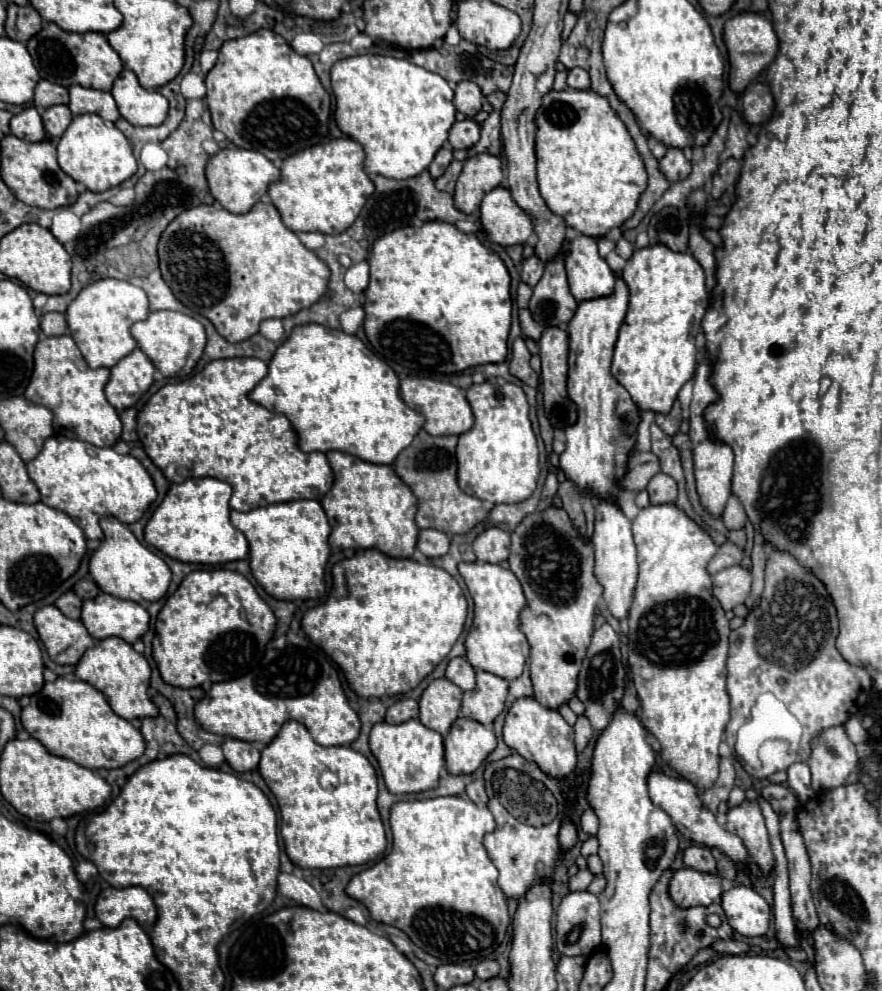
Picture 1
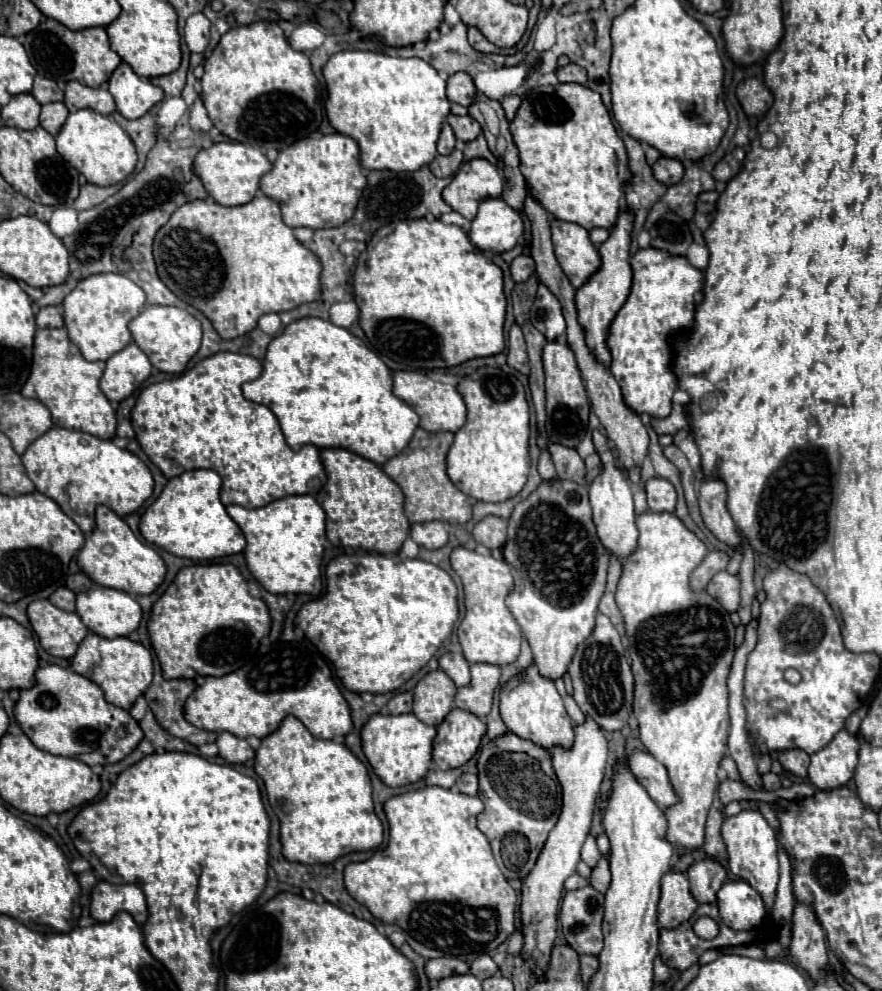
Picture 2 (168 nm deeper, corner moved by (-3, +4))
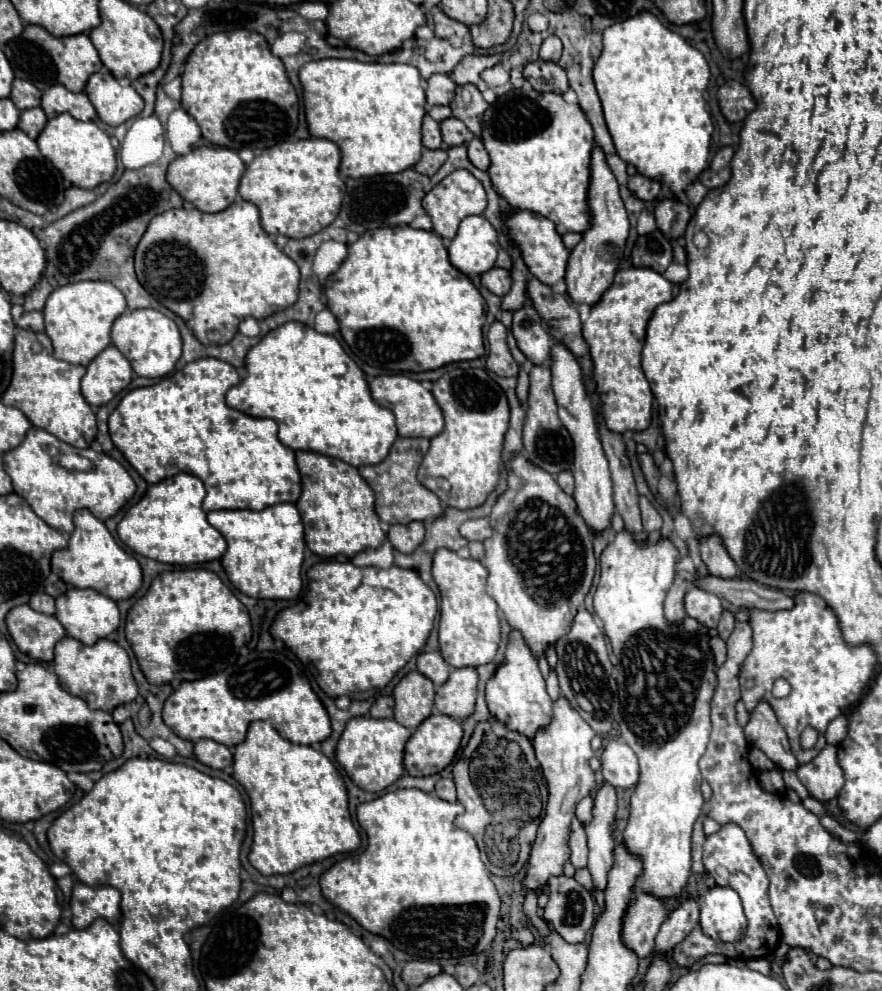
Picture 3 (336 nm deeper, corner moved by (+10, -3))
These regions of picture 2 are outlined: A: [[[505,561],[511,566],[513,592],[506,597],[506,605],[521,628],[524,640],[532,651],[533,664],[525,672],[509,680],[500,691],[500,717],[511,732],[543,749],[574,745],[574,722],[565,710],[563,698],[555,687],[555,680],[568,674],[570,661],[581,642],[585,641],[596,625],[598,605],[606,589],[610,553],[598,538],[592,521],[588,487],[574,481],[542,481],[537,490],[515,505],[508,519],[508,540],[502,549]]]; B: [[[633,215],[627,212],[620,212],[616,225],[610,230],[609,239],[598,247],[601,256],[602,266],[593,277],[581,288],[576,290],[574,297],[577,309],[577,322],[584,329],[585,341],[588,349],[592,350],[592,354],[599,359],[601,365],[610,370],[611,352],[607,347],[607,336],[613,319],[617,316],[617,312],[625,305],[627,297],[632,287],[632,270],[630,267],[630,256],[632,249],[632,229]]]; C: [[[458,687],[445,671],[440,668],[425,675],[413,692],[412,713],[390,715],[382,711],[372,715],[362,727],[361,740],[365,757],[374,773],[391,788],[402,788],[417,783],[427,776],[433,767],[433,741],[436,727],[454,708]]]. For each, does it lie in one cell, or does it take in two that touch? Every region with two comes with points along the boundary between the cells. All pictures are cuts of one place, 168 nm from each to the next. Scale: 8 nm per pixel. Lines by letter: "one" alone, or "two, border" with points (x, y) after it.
A: two, border (534, 663), (534, 666), (541, 675), (550, 678), (554, 682)
B: one
C: two, border (412, 711), (420, 720), (435, 728)

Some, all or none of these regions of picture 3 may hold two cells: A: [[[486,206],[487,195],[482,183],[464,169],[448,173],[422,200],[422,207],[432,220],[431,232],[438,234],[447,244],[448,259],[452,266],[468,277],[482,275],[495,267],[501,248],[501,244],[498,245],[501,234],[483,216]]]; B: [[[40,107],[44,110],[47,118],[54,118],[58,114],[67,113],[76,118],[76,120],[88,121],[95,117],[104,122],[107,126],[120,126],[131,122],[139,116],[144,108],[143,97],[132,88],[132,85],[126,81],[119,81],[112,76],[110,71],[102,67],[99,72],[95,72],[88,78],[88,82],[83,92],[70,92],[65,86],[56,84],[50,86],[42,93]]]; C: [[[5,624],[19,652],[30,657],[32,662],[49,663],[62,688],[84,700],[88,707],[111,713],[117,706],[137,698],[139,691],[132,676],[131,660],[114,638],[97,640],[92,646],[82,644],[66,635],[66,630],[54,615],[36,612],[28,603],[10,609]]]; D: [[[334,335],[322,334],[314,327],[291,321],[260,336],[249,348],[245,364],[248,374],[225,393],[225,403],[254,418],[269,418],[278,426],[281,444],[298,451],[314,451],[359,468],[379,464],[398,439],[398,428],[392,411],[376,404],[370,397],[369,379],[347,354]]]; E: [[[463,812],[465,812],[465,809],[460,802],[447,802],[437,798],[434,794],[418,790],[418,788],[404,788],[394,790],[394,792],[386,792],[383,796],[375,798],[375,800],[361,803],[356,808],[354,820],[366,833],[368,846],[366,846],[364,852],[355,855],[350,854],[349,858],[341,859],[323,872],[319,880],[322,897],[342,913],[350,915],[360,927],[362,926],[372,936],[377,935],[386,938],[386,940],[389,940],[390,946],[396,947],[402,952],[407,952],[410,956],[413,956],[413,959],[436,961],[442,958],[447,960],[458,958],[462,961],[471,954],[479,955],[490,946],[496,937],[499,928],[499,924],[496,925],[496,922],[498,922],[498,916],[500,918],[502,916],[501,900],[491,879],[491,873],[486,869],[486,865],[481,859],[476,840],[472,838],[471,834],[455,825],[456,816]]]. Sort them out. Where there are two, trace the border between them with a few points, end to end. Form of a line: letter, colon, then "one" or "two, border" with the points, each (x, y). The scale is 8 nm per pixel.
A: two, border (482, 215), (473, 214), (464, 217), (459, 222), (455, 234), (447, 244)
B: two, border (83, 90), (95, 109), (97, 116)
C: two, border (65, 634), (55, 645), (50, 663)
D: one
E: one

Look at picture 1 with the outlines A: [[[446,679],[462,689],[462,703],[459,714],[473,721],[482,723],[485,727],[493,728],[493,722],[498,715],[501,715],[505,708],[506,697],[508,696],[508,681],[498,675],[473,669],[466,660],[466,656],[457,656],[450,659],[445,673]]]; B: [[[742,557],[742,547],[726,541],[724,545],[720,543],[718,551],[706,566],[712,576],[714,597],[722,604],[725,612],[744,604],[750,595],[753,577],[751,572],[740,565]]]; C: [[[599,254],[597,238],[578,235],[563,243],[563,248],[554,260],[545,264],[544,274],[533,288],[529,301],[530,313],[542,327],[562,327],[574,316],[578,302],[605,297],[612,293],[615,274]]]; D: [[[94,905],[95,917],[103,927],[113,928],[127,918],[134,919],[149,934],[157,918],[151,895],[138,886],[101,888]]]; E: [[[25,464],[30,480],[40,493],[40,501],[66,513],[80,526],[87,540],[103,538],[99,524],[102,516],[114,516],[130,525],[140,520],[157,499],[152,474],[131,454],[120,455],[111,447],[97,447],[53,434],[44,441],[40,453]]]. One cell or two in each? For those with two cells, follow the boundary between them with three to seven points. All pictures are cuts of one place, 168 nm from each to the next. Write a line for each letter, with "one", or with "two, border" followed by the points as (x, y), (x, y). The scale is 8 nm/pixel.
A: two, border (475, 670), (475, 684), (473, 688), (463, 692)
B: two, border (739, 564), (727, 566), (712, 576)
C: two, border (559, 253), (563, 258), (569, 292), (577, 302)
D: one
E: one

